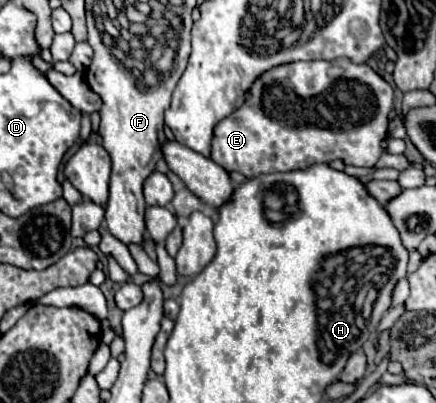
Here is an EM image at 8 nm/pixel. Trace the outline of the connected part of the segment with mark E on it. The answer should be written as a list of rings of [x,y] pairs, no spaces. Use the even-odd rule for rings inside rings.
[[[339,59],[335,63],[329,61],[297,61],[291,65],[281,65],[275,67],[271,71],[267,71],[265,75],[261,75],[253,87],[251,87],[251,97],[249,101],[239,107],[235,113],[231,113],[229,117],[225,117],[223,121],[217,123],[215,127],[215,137],[213,137],[213,149],[211,149],[211,159],[221,165],[225,171],[237,171],[245,177],[255,177],[259,173],[277,173],[277,171],[295,171],[295,169],[307,169],[315,163],[331,163],[333,159],[343,159],[347,165],[357,165],[357,167],[371,167],[379,161],[381,153],[383,153],[383,137],[387,133],[387,123],[389,123],[389,111],[393,109],[393,89],[391,85],[379,77],[369,65],[361,63],[355,65],[347,59]]]

